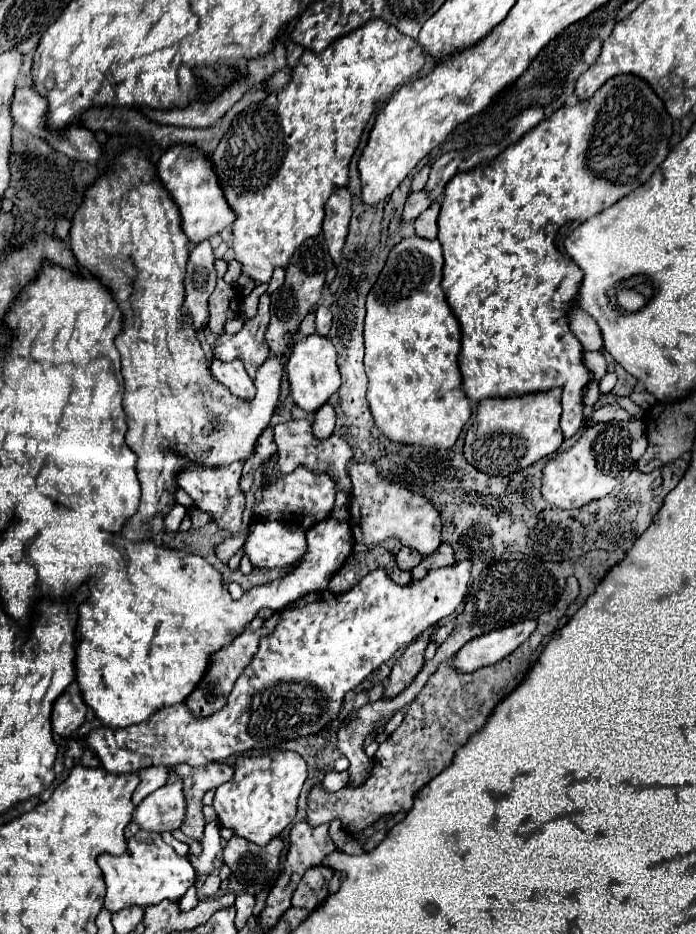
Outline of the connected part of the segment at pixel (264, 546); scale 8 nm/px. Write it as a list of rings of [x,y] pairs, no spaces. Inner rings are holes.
[[[255,521],[249,527],[243,549],[253,567],[285,569],[303,557],[307,549],[305,531],[281,521]]]

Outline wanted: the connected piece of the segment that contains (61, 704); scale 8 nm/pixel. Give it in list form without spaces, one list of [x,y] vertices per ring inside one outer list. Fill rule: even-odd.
[[[63,693],[51,713],[51,723],[53,723],[53,733],[59,737],[69,737],[73,731],[77,731],[87,715],[87,705],[83,703],[79,693]]]

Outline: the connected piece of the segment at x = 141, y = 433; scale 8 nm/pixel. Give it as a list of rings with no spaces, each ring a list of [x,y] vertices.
[[[129,149],[121,159],[115,171],[99,179],[87,191],[87,199],[75,215],[69,245],[79,263],[79,267],[91,269],[93,275],[111,291],[113,301],[119,303],[123,313],[121,333],[115,337],[115,347],[121,355],[121,375],[125,379],[125,413],[127,413],[127,445],[139,455],[137,473],[141,479],[141,503],[137,513],[127,519],[121,535],[127,539],[141,539],[157,535],[163,529],[163,515],[175,505],[173,497],[163,497],[175,485],[175,481],[165,481],[163,463],[155,459],[155,453],[179,451],[185,457],[185,463],[203,463],[203,465],[229,465],[237,459],[247,459],[253,453],[257,437],[269,425],[271,415],[279,403],[281,379],[285,375],[285,363],[289,351],[281,355],[271,355],[257,371],[255,387],[257,395],[251,401],[237,399],[221,383],[217,383],[207,367],[205,353],[197,335],[191,327],[183,325],[181,305],[185,297],[183,279],[185,265],[189,257],[189,241],[181,231],[179,213],[169,193],[163,189],[155,165],[147,157]]]

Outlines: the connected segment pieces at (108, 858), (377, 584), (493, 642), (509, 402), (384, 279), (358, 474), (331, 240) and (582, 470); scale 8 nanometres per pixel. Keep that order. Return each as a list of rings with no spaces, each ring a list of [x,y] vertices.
[[[137,831],[127,843],[127,851],[123,855],[111,855],[111,853],[101,853],[97,857],[97,863],[103,871],[103,879],[107,885],[107,895],[105,895],[105,907],[115,913],[119,909],[125,909],[129,905],[153,905],[161,903],[163,899],[179,901],[185,891],[195,883],[195,869],[189,863],[187,857],[177,855],[163,839],[159,833],[151,831]]]
[[[461,561],[451,567],[429,571],[421,581],[411,581],[405,587],[395,585],[385,571],[371,571],[347,593],[335,595],[331,591],[317,591],[303,595],[277,613],[277,627],[259,641],[253,661],[237,679],[229,701],[221,711],[209,715],[207,719],[197,719],[185,703],[177,707],[163,707],[147,719],[147,727],[139,723],[119,729],[119,743],[115,741],[115,731],[101,727],[83,739],[85,747],[99,757],[101,767],[105,767],[109,773],[135,773],[151,765],[207,765],[211,761],[223,761],[225,757],[245,749],[267,749],[287,739],[317,733],[337,717],[347,691],[357,687],[381,663],[389,661],[395,651],[407,647],[419,633],[433,627],[439,619],[451,615],[457,609],[467,593],[469,571],[471,563]]]
[[[521,621],[517,625],[481,635],[461,647],[461,651],[451,659],[453,667],[461,673],[473,673],[485,665],[493,665],[513,653],[535,631],[535,627],[535,621]]]
[[[556,387],[541,395],[523,395],[511,399],[483,399],[477,417],[465,435],[465,459],[487,475],[511,475],[535,461],[553,455],[563,435],[559,429],[562,389]]]
[[[407,237],[397,243],[367,295],[365,317],[365,373],[369,377],[367,403],[377,429],[393,443],[413,443],[429,449],[449,449],[455,445],[463,425],[471,417],[469,399],[461,391],[457,353],[461,349],[459,323],[449,313],[449,303],[441,291],[443,253],[437,239]]]
[[[355,463],[349,471],[353,481],[351,493],[351,533],[361,545],[375,545],[387,537],[397,537],[405,547],[419,551],[423,557],[437,551],[441,545],[439,511],[423,497],[415,495],[399,483],[389,483],[377,477],[377,469],[369,463]]]
[[[337,187],[325,205],[323,233],[329,245],[329,255],[335,263],[341,259],[341,249],[347,237],[347,225],[351,217],[351,193],[347,187]]]
[[[637,419],[591,425],[581,433],[579,441],[569,451],[559,453],[545,465],[541,495],[545,501],[561,509],[583,507],[589,501],[609,495],[619,483],[623,483],[635,469],[635,463],[645,453],[645,449],[645,425]]]

